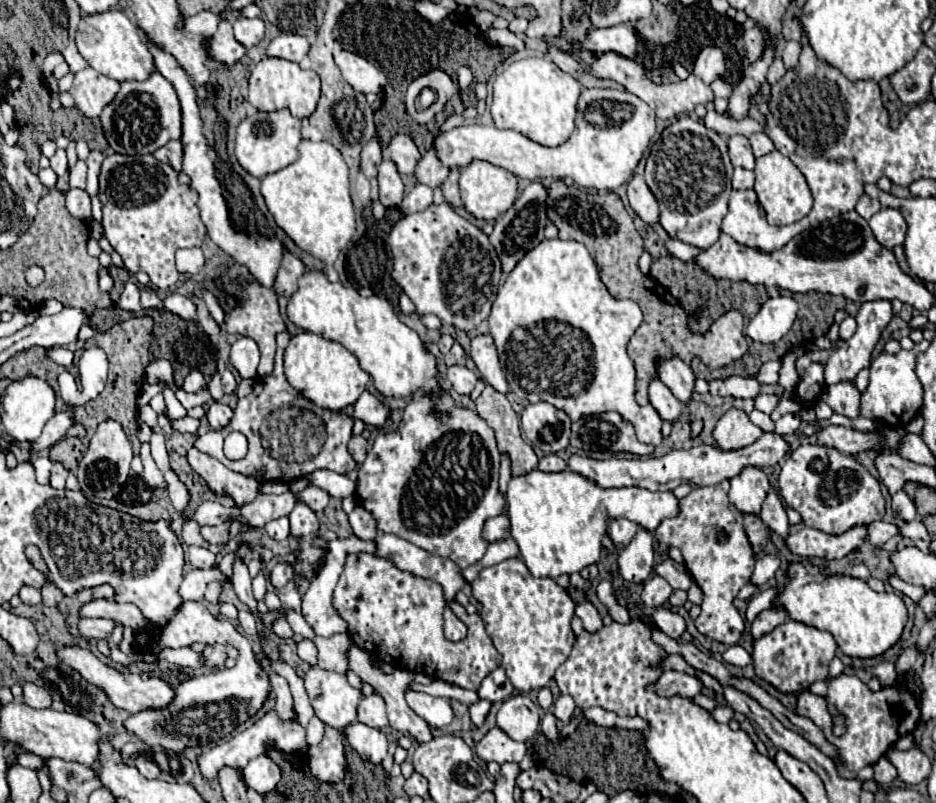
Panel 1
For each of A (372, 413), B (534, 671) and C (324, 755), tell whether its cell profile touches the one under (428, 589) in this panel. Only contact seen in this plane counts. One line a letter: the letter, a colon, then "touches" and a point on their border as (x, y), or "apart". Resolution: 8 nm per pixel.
A: apart
B: touches (490, 637)
C: apart

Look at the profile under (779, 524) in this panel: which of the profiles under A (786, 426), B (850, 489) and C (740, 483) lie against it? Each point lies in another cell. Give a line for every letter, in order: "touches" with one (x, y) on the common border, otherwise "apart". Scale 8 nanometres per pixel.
A: apart
B: touches (781, 498)
C: touches (763, 501)

